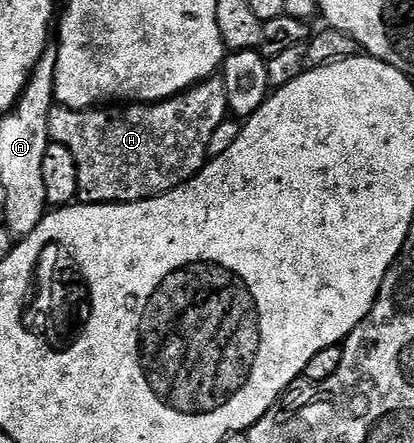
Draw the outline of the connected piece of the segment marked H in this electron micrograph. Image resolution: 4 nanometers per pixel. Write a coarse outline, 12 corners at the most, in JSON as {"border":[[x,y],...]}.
{"border":[[211,76],[162,102],[53,105],[81,203],[193,178],[229,114]]}

